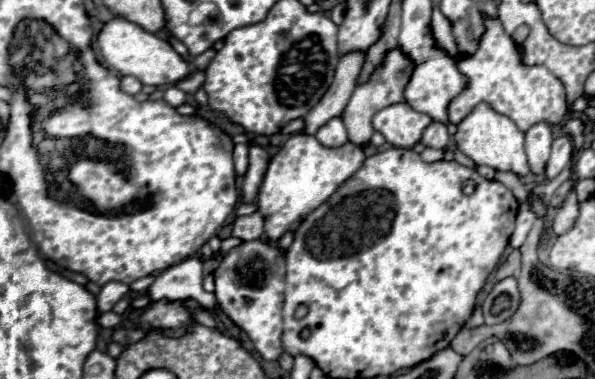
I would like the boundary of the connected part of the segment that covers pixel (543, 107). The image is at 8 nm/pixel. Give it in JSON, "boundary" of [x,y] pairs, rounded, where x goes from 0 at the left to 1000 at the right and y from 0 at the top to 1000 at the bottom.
{"boundary":[[[813,47],[813,63],[817,90],[810,95],[800,142],[770,158],[770,185],[783,195],[790,222],[773,253],[766,253],[756,269],[753,280],[756,322],[770,327],[810,264],[820,269],[837,301],[854,306],[877,348],[884,348],[891,332],[904,322],[941,327],[945,311],[955,301],[951,243],[945,216],[914,174],[881,174],[871,153],[861,100],[847,84],[840,53]]]}

